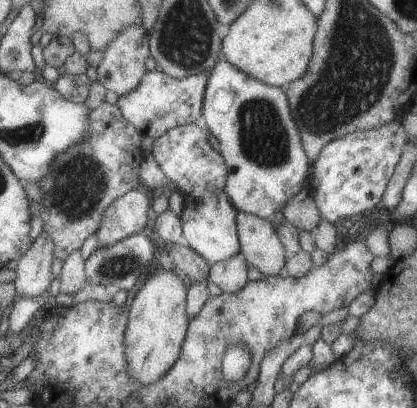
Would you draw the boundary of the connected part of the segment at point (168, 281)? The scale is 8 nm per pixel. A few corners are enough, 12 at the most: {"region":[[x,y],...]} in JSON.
{"region":[[159,266],[129,304],[126,374],[157,383],[180,356],[187,285]]}

